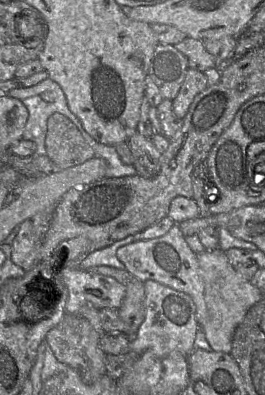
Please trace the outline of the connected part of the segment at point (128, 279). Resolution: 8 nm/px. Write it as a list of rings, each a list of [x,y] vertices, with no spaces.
[[[95,266],[86,271],[113,277],[125,286],[126,293],[120,307],[118,308],[118,314],[127,326],[126,335],[133,337],[145,318],[144,282],[133,276],[126,269],[118,269],[111,266]]]

